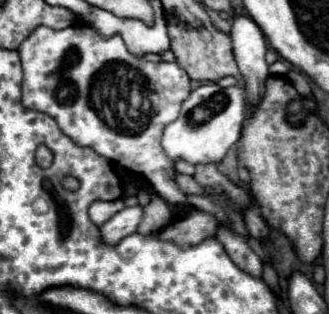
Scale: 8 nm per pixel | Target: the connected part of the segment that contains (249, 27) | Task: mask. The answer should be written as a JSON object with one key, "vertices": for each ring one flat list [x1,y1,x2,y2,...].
{"vertices":[[247,17,233,19,233,53,239,65,239,71,245,79,247,105,259,105,259,97,263,97,263,85,269,77,269,65,265,61,267,45,259,25]]}

